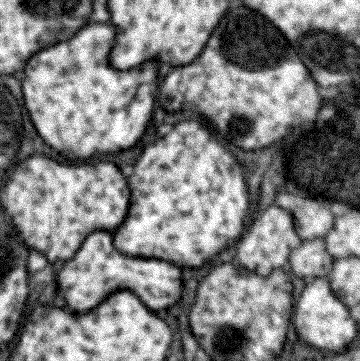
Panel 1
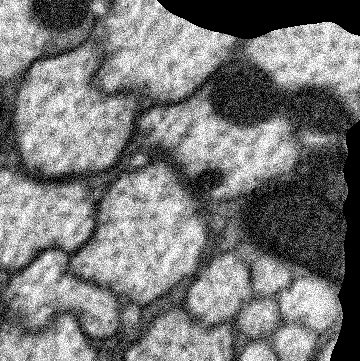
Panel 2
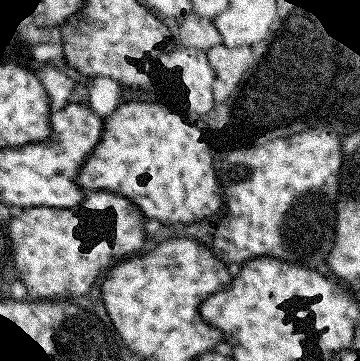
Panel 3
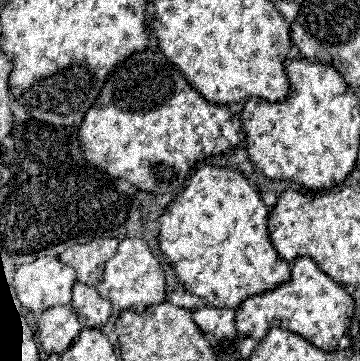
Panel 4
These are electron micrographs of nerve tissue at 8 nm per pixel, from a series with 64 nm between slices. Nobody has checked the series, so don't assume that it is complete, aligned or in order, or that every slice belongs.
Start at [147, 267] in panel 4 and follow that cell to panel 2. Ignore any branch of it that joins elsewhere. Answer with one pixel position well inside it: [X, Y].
[222, 291]

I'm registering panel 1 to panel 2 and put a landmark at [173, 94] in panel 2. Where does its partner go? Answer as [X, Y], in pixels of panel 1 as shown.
[183, 58]

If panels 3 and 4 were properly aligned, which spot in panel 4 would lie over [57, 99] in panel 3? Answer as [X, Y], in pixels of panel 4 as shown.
[245, 345]

